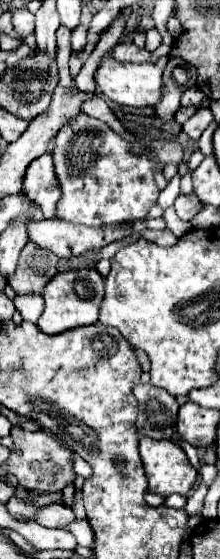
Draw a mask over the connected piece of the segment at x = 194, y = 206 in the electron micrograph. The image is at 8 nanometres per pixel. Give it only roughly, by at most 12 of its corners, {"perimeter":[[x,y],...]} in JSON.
{"perimeter":[[179,194],[175,210],[181,220],[199,212],[197,194]]}

